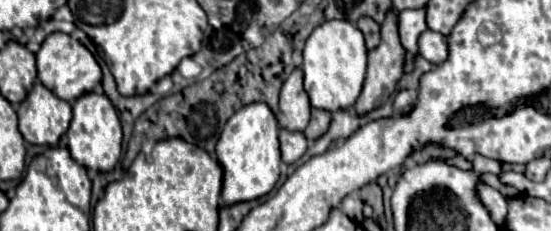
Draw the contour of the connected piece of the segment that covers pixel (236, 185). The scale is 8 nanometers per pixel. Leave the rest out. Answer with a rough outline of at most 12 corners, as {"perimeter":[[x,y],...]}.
{"perimeter":[[263,101],[221,131],[223,201],[267,195],[279,181],[279,123]]}

